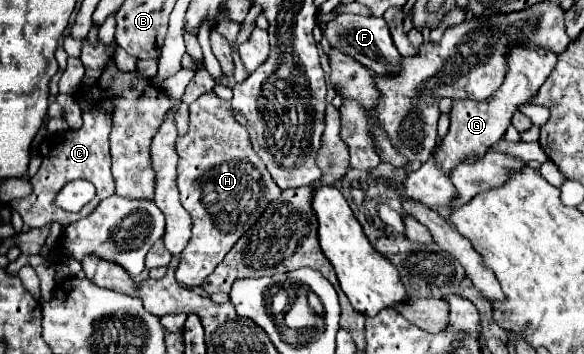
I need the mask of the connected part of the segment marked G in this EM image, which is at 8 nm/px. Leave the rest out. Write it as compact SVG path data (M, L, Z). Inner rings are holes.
M510 45L510 51L506 55L506 79L500 85L500 89L486 101L470 101L470 99L452 99L452 111L450 111L450 131L440 143L440 151L436 155L438 165L442 171L450 173L454 165L458 165L468 155L482 157L486 149L500 141L512 121L512 115L516 113L520 103L530 103L530 99L536 95L540 85L546 81L546 77L552 73L554 65L558 61L558 55L544 47L530 47L530 45Z

